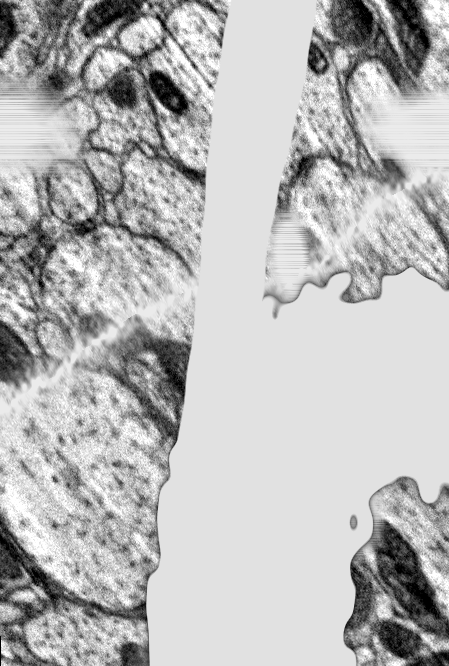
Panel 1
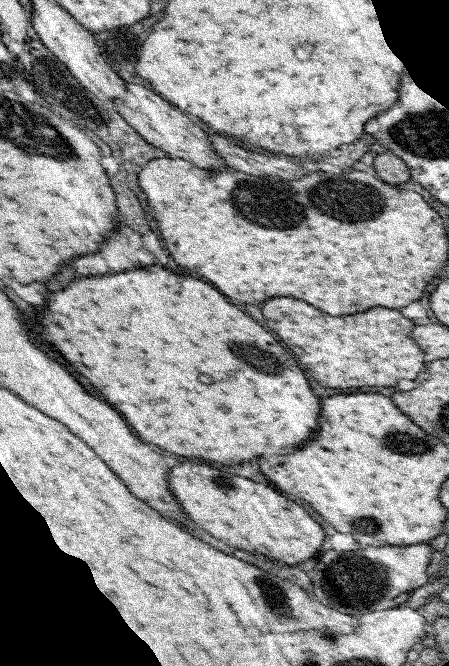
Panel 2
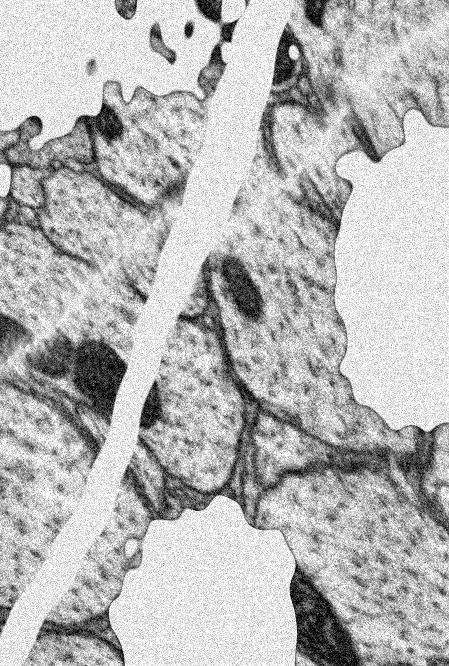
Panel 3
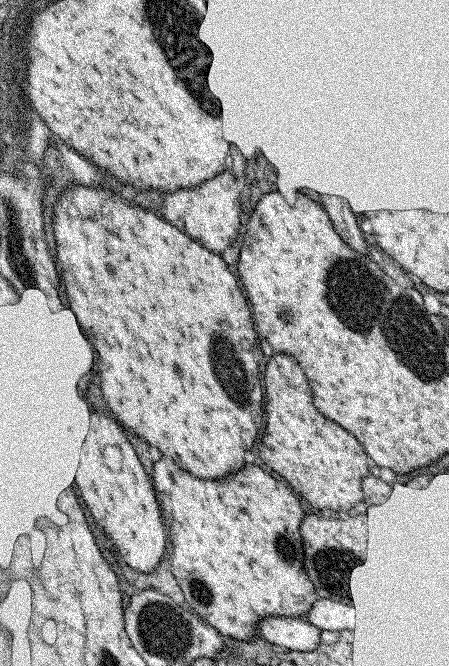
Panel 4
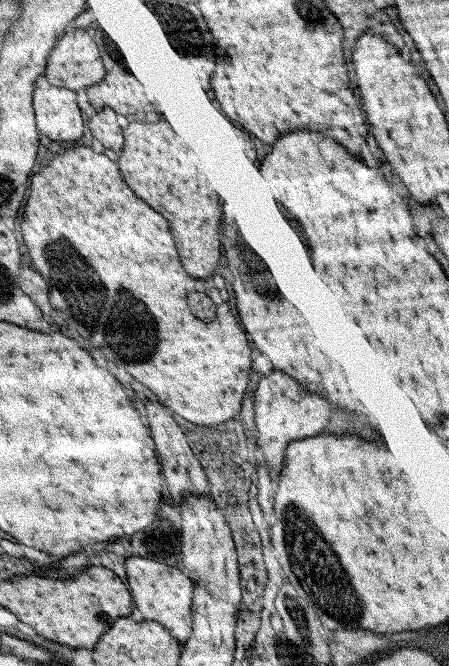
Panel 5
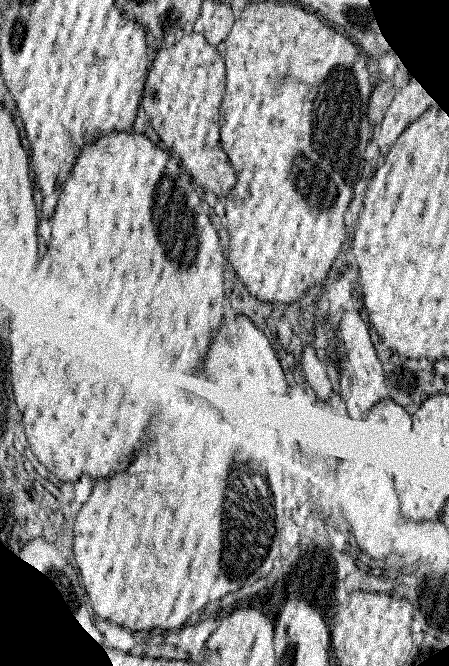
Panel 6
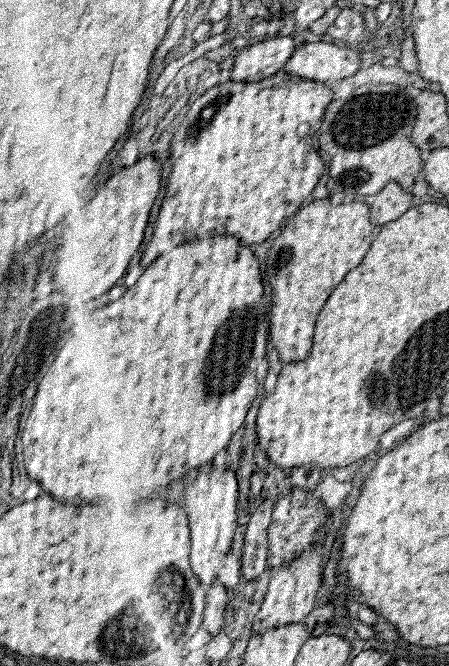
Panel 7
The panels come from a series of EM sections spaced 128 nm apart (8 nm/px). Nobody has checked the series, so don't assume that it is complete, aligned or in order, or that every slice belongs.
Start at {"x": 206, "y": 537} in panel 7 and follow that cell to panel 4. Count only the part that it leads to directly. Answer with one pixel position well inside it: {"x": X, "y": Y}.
{"x": 209, "y": 213}

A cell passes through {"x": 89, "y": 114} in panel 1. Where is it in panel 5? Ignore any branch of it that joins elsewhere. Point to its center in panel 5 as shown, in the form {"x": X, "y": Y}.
{"x": 77, "y": 63}

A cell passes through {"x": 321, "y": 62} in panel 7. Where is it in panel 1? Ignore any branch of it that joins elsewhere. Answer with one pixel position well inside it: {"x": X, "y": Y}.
{"x": 105, "y": 64}

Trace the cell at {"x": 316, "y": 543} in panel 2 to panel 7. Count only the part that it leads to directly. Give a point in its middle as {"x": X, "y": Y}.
{"x": 102, "y": 242}

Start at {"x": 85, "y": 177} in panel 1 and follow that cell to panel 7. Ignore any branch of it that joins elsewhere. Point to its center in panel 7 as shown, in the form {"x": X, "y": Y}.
{"x": 447, "y": 170}

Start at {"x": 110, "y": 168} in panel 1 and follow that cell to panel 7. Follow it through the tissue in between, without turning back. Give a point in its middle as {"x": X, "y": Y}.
{"x": 390, "y": 203}

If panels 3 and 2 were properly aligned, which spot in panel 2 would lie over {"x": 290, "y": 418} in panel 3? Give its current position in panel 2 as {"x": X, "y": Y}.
{"x": 135, "y": 269}

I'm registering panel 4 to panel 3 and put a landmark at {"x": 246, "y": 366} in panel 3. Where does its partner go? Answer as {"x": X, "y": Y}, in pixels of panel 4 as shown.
{"x": 225, "y": 304}

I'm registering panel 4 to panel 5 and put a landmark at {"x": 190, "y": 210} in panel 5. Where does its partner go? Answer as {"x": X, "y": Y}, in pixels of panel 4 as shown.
{"x": 297, "y": 419}

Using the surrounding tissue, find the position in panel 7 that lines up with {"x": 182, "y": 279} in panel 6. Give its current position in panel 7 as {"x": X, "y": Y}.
{"x": 199, "y": 393}

